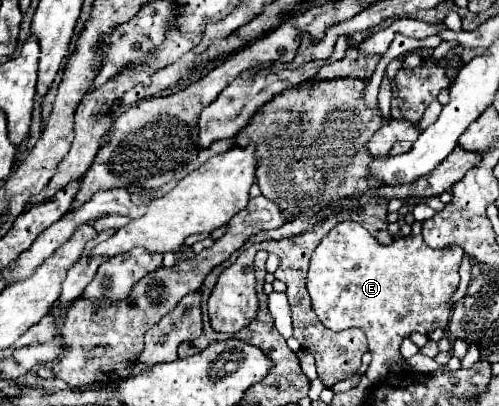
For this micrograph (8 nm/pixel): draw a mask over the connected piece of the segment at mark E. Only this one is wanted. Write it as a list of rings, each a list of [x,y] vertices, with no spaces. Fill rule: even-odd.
[[[350,221],[338,223],[316,247],[306,287],[312,297],[312,309],[318,319],[332,331],[344,331],[344,327],[360,327],[368,337],[368,349],[372,353],[372,363],[366,377],[372,383],[380,383],[388,377],[386,363],[398,363],[400,343],[406,335],[418,331],[428,335],[434,329],[444,329],[450,321],[450,297],[458,289],[460,277],[458,267],[464,251],[458,245],[432,249],[424,243],[422,235],[402,235],[390,245],[380,245],[362,225],[350,225]]]

